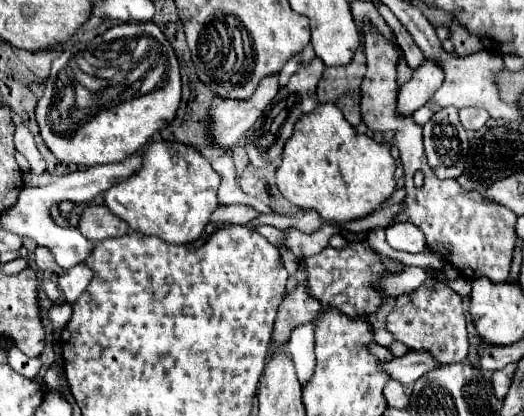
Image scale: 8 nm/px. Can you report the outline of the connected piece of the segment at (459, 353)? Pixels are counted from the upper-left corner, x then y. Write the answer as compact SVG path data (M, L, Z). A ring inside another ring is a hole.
M424 283L416 291L400 295L386 321L386 331L410 351L428 351L438 363L462 361L468 355L468 333L462 297L444 283Z

